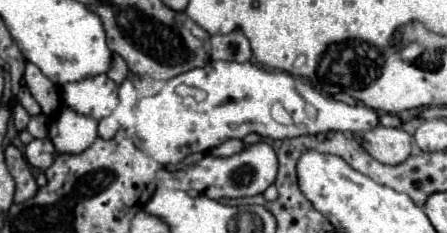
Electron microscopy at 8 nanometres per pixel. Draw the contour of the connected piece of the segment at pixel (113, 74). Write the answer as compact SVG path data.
M114 56L112 68L110 68L110 72L108 72L108 78L112 78L112 80L120 86L120 84L128 78L128 74L130 74L130 70L128 70L126 62L124 62L120 56Z

